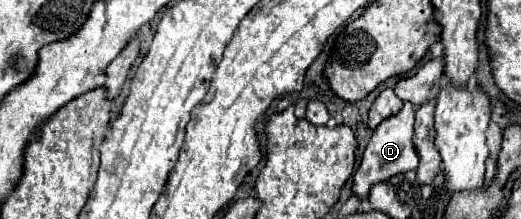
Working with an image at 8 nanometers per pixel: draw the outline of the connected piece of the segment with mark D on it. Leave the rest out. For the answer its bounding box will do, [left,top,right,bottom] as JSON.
[351,102,419,200]

